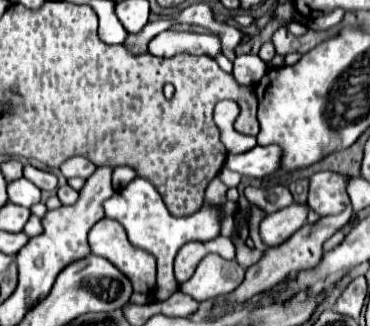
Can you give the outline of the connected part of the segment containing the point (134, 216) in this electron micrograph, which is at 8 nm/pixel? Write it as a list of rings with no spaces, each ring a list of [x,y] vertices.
[[[134,178],[126,188],[114,192],[104,202],[104,210],[106,210],[108,218],[114,218],[124,226],[132,246],[146,250],[148,254],[152,254],[156,258],[156,262],[158,262],[158,282],[156,282],[154,296],[158,300],[166,300],[166,298],[170,298],[172,292],[178,290],[178,284],[176,284],[176,278],[174,278],[174,268],[172,268],[178,250],[186,242],[210,240],[210,238],[216,238],[220,234],[220,222],[216,222],[216,218],[222,218],[220,210],[216,210],[214,206],[202,206],[200,212],[196,212],[196,214],[176,218],[168,212],[164,200],[156,192],[156,188],[144,178]]]

